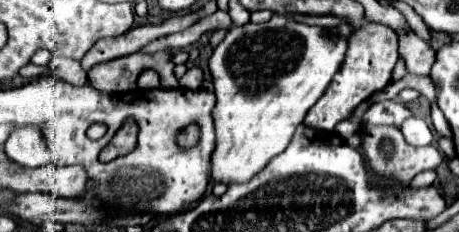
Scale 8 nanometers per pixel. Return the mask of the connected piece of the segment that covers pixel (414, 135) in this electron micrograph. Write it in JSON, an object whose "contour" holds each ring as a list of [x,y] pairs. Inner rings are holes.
{"contour":[[[409,117],[405,119],[403,123],[403,135],[405,135],[405,141],[411,143],[411,145],[417,145],[417,147],[423,147],[423,145],[431,145],[433,141],[433,133],[431,129],[427,127],[427,123],[419,117]]]}

